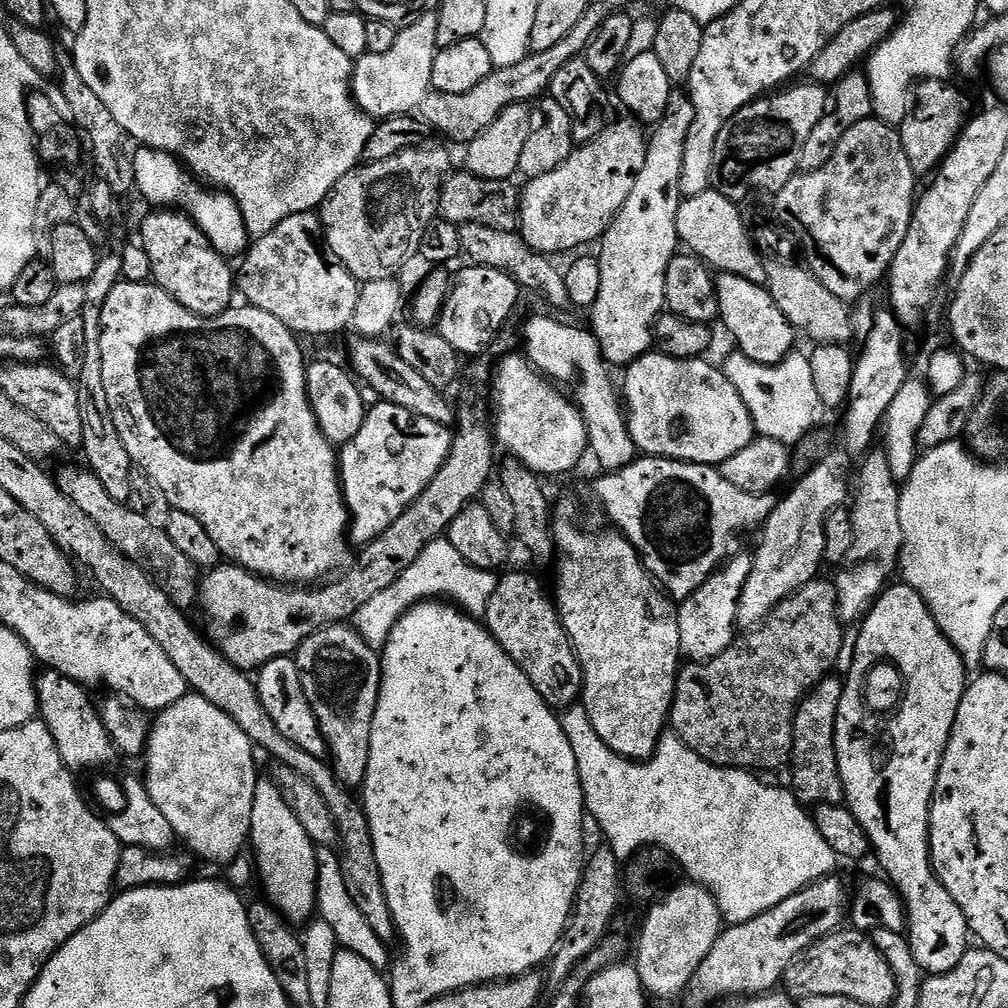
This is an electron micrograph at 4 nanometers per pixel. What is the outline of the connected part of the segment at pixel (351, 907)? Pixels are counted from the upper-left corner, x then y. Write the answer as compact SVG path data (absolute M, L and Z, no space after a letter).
M321 845L316 850L316 861L319 866L319 878L316 883L317 911L319 917L334 929L334 934L340 942L341 949L358 954L365 958L375 969L387 971L392 962L392 957L387 950L387 943L378 938L366 918L360 913L350 894L347 893L345 878L342 877L342 868L339 853L329 845Z

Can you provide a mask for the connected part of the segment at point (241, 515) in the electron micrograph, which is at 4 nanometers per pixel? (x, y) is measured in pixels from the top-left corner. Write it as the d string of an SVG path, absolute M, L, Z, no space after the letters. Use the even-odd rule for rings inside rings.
M155 282L116 284L114 290L110 290L110 298L106 298L106 306L102 306L100 319L102 386L106 390L106 399L110 402L114 426L118 426L118 434L122 434L122 446L126 446L133 465L139 471L141 468L156 483L157 490L164 495L161 497L171 504L175 511L194 514L194 518L198 518L198 522L206 526L210 538L214 538L225 561L278 584L312 586L339 573L350 560L350 517L344 501L344 492L340 489L338 452L322 434L318 418L314 418L314 410L308 397L306 359L304 360L304 352L300 349L301 341L296 333L282 326L282 322L278 322L274 314L266 314L266 310L243 307L233 306L214 318L202 318L198 314L190 314L186 306L174 302L174 298L170 298L170 294L166 294L166 290L159 288Z

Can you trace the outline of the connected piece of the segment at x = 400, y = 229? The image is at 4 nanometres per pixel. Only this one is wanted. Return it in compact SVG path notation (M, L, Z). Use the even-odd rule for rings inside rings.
M431 142L394 154L394 158L356 167L338 181L318 209L327 251L363 283L395 277L396 271L419 253L422 230L437 219L440 192L453 168L451 154Z

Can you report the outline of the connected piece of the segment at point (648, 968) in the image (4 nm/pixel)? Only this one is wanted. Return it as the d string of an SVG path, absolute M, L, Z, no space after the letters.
M677 883L668 890L673 892L665 891L659 897L661 900L649 910L644 920L640 941L634 944L634 967L649 997L661 996L664 1000L671 996L683 997L698 966L706 962L706 954L710 954L722 931L722 917L716 899L700 884L683 883Z

